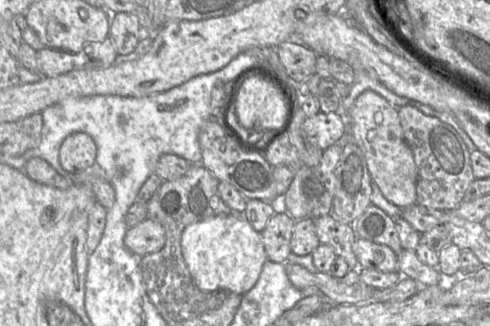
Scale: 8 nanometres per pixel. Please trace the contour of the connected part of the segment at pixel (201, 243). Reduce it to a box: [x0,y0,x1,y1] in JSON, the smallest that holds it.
[181,213,268,295]

